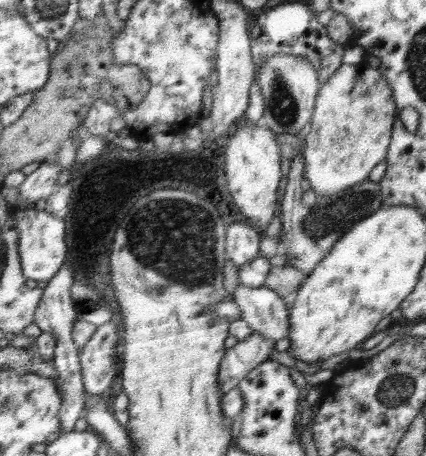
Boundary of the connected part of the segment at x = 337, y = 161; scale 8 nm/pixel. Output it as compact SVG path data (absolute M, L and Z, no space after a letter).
M366 60L356 64L342 63L340 68L322 85L317 99L317 111L304 136L305 179L310 182L311 189L316 194L333 195L344 191L356 182L362 183L368 178L370 170L385 160L390 144L390 132L394 126L393 89L380 69L368 65Z

